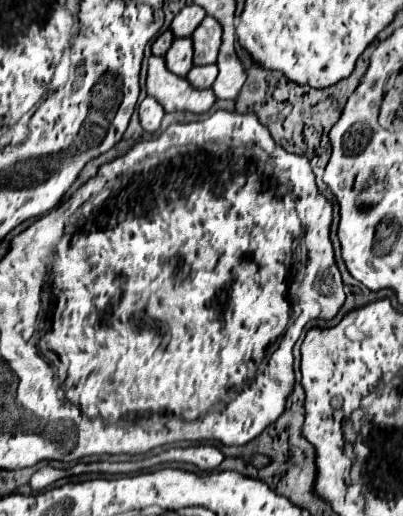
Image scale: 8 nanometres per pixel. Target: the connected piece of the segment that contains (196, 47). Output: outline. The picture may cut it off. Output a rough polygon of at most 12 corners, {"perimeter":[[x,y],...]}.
{"perimeter":[[207,16],[195,28],[193,64],[215,64],[221,26]]}

